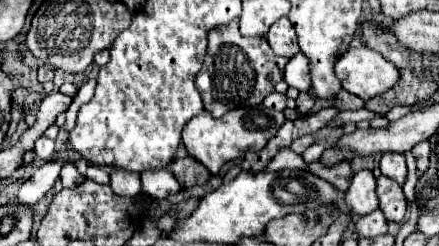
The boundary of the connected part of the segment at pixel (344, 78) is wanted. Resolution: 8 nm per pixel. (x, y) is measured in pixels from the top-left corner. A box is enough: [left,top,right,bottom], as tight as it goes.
[334,46,400,100]

